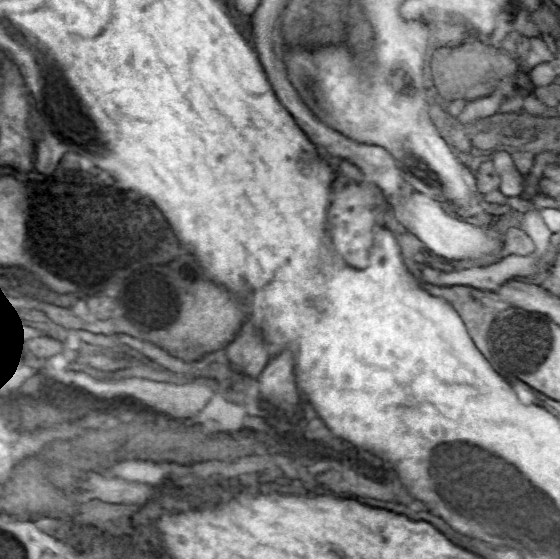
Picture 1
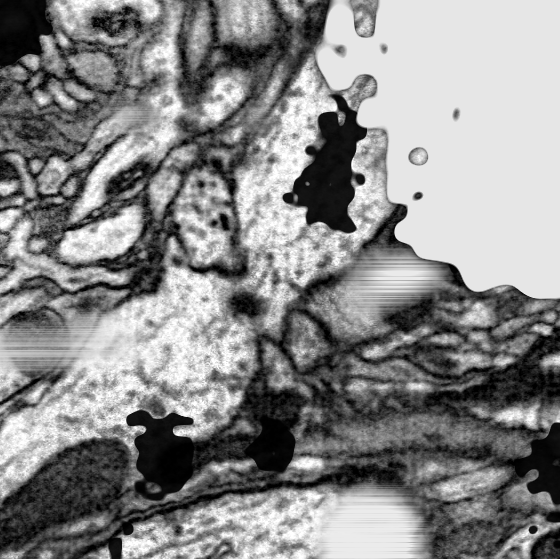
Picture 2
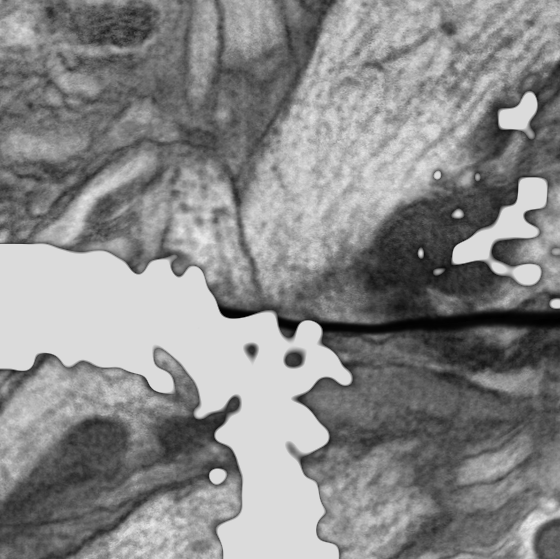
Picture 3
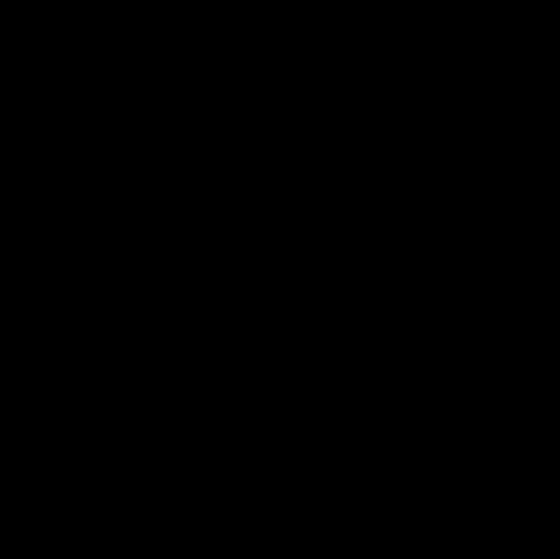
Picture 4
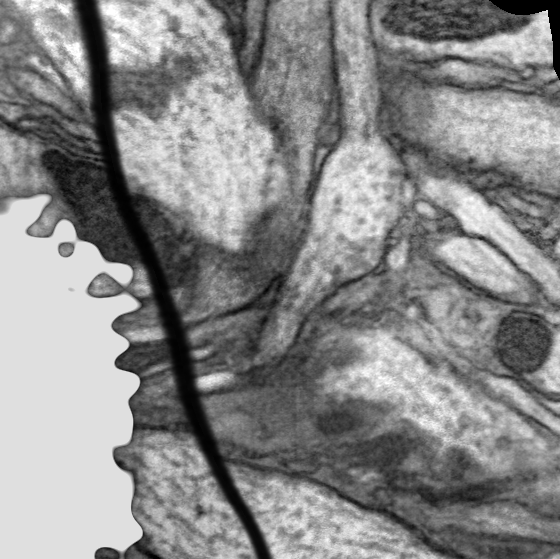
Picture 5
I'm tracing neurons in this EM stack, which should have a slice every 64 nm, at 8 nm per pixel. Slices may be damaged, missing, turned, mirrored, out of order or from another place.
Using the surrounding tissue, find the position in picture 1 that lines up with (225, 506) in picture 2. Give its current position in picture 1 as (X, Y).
(334, 506)

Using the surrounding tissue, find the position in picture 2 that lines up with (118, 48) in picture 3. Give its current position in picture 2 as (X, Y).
(113, 41)

